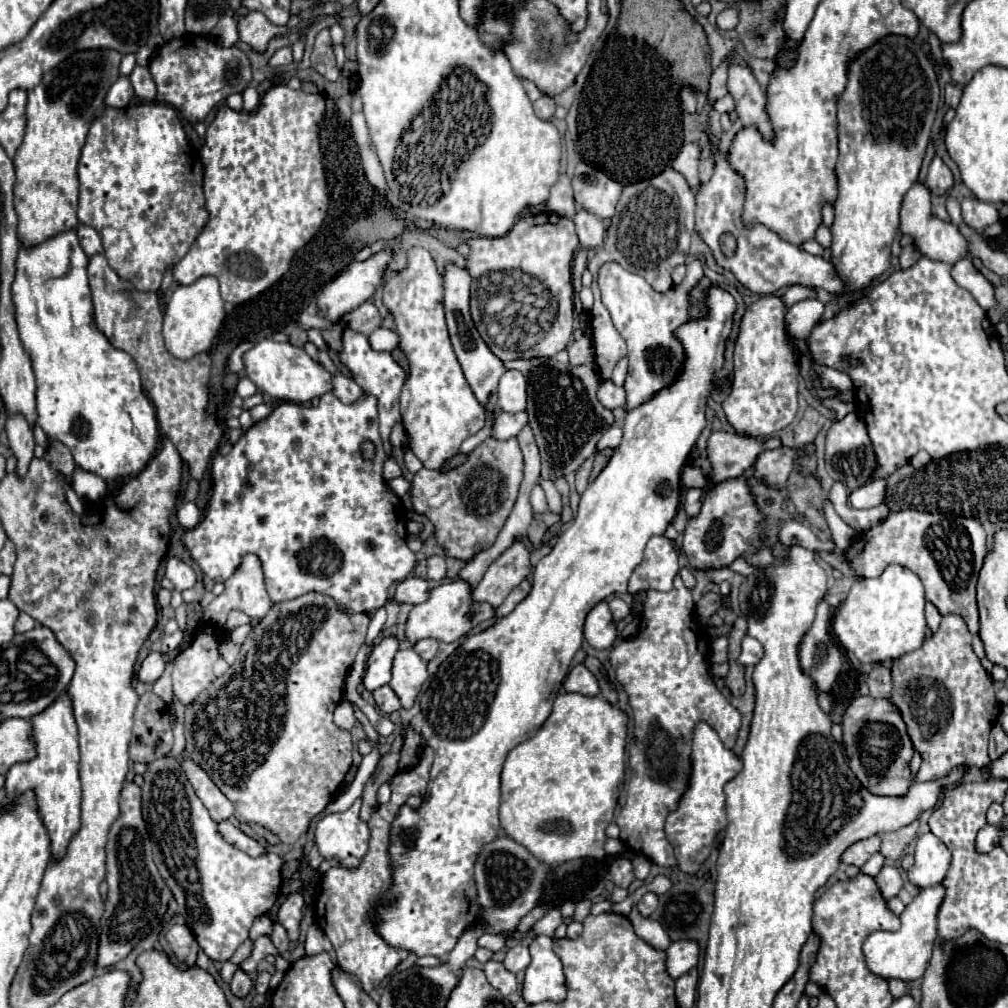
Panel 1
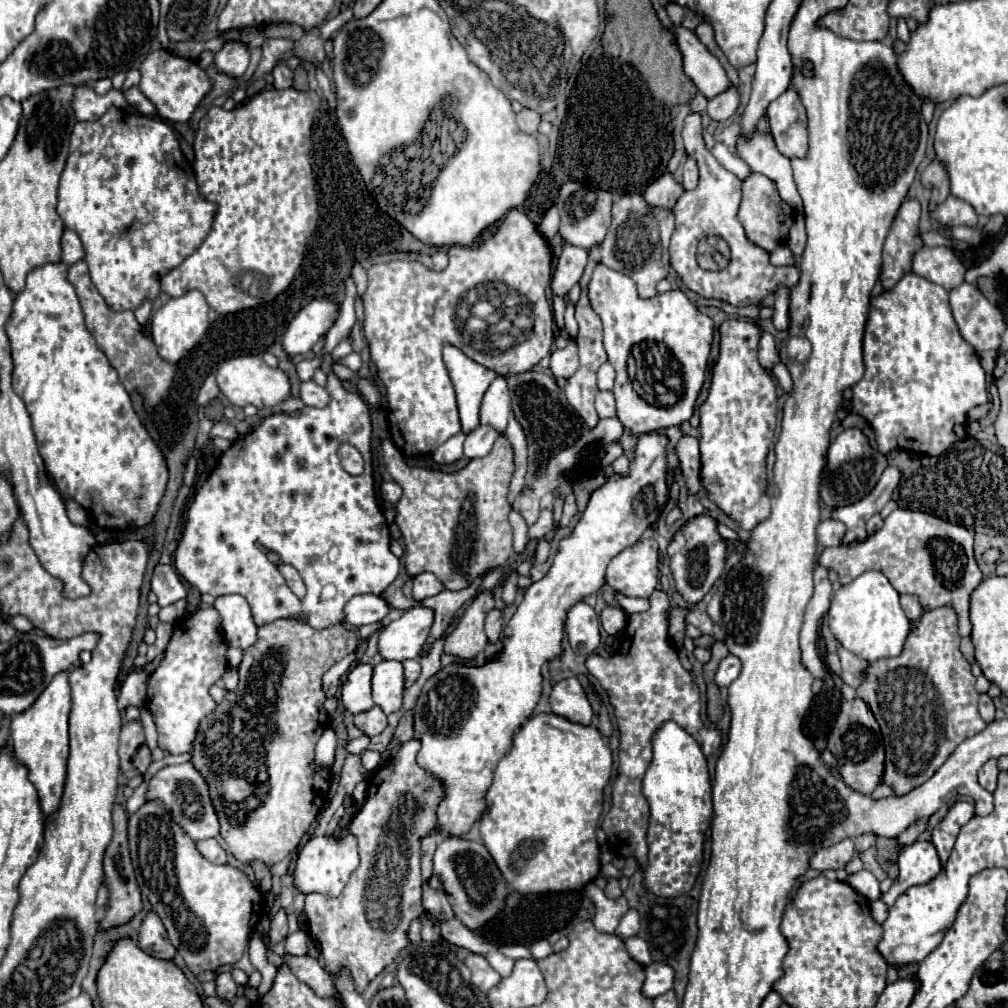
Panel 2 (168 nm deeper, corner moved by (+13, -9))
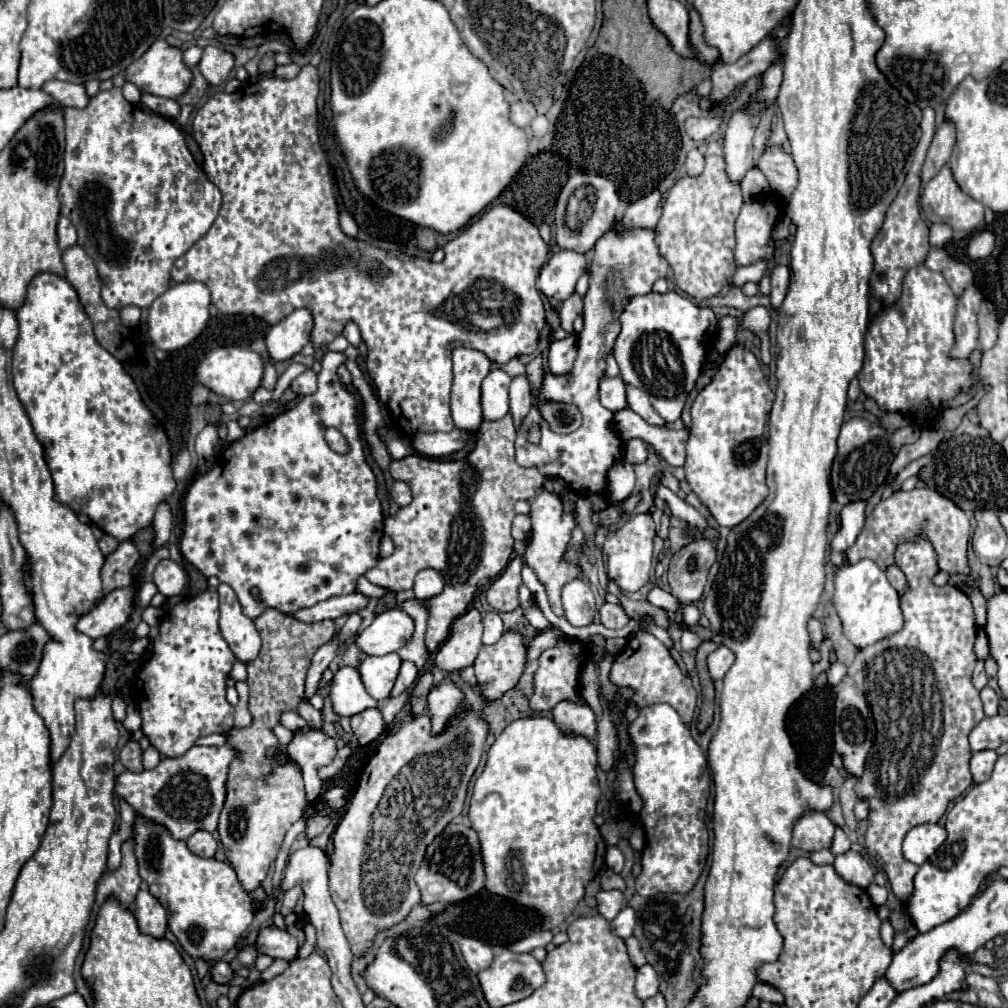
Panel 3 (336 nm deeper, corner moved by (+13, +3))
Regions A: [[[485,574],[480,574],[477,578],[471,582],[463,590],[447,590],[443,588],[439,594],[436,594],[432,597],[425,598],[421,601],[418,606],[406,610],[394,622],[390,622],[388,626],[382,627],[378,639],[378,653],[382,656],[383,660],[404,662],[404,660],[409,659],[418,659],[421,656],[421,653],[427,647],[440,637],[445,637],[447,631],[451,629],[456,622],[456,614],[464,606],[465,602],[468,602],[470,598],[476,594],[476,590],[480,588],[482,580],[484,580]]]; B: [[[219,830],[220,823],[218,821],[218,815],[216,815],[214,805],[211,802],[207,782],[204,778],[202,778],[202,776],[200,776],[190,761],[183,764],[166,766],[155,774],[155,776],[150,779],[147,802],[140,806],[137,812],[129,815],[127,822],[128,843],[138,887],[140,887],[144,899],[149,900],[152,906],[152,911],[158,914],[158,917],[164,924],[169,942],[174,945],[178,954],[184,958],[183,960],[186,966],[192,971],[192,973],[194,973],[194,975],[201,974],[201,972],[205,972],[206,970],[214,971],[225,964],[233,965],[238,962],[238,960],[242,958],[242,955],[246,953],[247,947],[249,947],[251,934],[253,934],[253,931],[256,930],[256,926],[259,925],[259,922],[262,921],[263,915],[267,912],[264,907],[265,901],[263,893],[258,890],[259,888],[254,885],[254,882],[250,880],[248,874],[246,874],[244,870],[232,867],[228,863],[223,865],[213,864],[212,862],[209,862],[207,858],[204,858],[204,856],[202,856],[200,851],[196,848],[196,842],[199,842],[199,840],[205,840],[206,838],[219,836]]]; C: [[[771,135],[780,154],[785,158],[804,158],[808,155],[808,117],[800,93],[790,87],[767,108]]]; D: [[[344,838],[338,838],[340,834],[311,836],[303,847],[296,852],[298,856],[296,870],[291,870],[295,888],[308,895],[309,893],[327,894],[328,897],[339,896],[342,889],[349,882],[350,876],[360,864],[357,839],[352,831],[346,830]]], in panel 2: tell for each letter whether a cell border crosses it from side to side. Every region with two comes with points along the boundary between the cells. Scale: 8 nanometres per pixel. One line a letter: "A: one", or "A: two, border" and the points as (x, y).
A: two, border (421, 602), (433, 611), (433, 621), (429, 635), (422, 647), (424, 649)
B: two, border (147, 801), (157, 798), (177, 824), (196, 841)
C: one
D: one

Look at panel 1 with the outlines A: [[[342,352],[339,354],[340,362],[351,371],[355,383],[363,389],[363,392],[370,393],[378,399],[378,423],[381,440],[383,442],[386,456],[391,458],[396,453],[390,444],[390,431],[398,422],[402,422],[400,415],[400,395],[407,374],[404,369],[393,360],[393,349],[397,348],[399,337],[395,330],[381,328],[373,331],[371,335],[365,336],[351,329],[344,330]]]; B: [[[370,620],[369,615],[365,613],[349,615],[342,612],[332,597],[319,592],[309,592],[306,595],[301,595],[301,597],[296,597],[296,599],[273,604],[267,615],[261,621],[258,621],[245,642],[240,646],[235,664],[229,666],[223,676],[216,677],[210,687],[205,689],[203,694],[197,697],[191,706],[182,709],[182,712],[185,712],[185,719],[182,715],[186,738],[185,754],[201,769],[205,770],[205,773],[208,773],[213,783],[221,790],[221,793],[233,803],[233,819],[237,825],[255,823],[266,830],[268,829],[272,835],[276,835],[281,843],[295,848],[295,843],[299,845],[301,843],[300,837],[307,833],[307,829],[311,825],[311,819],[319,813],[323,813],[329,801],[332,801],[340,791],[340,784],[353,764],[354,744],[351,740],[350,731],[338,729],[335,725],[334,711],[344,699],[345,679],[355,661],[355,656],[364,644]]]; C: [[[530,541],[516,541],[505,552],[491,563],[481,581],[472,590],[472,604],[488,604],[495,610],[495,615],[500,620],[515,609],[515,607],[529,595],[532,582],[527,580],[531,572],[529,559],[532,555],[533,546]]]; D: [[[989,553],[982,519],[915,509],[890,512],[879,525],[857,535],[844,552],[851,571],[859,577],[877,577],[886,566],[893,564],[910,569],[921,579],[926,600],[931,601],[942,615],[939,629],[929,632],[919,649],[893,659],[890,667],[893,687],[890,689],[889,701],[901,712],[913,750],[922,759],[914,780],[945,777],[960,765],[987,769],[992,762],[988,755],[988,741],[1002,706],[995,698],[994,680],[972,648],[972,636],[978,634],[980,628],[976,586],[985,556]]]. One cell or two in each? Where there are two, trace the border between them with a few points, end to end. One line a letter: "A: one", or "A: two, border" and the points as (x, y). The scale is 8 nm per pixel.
A: two, border (368, 336), (368, 343), (375, 350), (390, 352)
B: one
C: two, border (526, 579), (506, 595), (496, 610)
D: two, border (942, 615), (946, 612), (957, 612), (972, 635)

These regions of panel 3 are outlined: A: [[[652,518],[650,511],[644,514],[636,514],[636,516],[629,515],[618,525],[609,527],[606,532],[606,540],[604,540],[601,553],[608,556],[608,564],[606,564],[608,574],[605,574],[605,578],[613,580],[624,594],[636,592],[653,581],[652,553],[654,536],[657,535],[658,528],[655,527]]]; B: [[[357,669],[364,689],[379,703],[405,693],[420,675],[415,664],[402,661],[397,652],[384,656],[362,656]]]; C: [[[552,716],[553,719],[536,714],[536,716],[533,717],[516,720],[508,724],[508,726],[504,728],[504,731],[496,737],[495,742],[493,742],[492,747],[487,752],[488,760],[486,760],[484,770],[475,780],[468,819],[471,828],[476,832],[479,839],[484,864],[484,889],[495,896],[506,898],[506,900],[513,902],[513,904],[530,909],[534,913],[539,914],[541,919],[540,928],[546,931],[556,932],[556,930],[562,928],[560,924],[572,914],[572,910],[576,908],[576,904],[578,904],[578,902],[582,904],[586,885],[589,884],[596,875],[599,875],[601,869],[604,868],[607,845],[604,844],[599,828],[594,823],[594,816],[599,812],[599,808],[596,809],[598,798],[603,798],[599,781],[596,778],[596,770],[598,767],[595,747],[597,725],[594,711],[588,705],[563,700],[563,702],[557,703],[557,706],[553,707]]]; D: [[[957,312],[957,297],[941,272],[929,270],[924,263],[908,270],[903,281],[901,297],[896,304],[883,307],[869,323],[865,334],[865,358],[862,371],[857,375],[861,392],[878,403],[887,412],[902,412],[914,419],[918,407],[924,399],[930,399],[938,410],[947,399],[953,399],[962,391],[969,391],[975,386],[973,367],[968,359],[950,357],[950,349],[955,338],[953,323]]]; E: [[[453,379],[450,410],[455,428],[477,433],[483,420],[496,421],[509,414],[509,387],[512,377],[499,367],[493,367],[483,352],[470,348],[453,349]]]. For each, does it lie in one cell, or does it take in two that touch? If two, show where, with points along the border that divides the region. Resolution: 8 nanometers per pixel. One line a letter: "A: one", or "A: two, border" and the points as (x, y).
A: one
B: two, border (402, 661), (395, 682), (388, 694), (389, 696)
C: two, border (553, 719), (555, 726), (563, 735), (586, 737), (594, 743)
D: one
E: two, border (493, 367), (485, 375), (480, 385), (480, 405), (483, 419)

